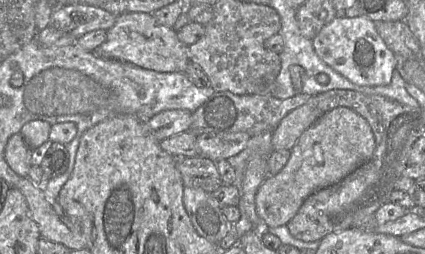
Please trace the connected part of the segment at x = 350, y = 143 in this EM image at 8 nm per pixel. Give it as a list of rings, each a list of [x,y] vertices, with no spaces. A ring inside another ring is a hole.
[[[339,106],[325,112],[299,137],[283,169],[273,176],[267,176],[255,195],[256,211],[264,228],[287,225],[312,193],[341,181],[362,164],[369,161],[375,151],[375,138],[367,120],[356,111]]]

